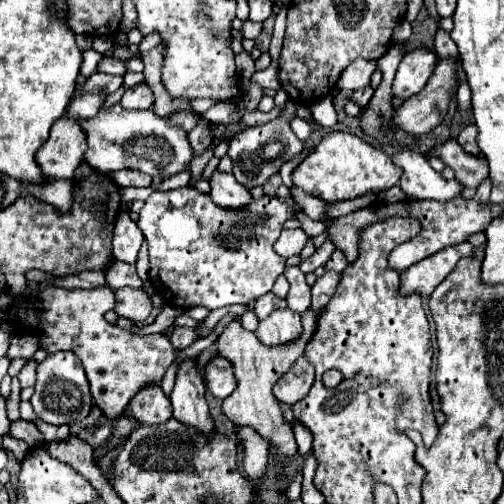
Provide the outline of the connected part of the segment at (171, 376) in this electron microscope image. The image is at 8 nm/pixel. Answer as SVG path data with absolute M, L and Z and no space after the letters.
M174 361L171 364L171 366L165 372L165 375L162 380L161 388L163 392L166 394L166 396L168 397L171 394L171 391L174 387L175 377L176 377L176 372L177 372L177 364L178 362L176 361Z

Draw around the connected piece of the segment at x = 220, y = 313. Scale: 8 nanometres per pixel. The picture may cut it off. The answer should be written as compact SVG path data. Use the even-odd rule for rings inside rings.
M238 304L238 306L225 306L211 310L207 318L204 319L201 327L196 328L196 331L200 337L204 338L214 330L218 321L228 313L240 314L240 316L242 316L246 310L248 310L248 306L242 306L242 304Z

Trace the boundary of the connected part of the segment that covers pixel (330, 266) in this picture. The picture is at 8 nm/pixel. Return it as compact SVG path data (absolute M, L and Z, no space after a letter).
M335 250L328 262L325 264L326 270L334 270L341 273L348 266L345 255L340 250Z

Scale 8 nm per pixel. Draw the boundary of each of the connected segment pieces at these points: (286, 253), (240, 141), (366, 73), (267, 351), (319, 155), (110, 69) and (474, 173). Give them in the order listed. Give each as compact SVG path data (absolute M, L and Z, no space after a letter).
M286 228L286 230L282 230L280 238L276 240L274 250L286 260L286 258L290 258L294 254L300 254L306 240L308 240L308 236L306 236L306 232L302 228L292 228L292 230Z
M288 100L276 120L270 120L270 122L266 122L266 124L262 124L262 126L246 128L246 130L242 130L240 134L236 134L236 136L230 140L228 156L236 162L232 174L236 176L236 180L238 180L240 184L244 184L246 188L262 186L262 184L268 180L268 176L272 176L274 172L280 170L280 166L282 166L284 162L292 160L294 156L298 156L298 154L302 152L304 144L296 138L296 134L294 134L292 128L290 128L290 122L292 122L294 116L296 116L296 102Z
M354 60L340 76L336 86L354 86L354 88L366 88L370 86L370 78L376 70L376 62L374 60Z
M308 308L308 310L301 316L301 322L303 326L302 336L300 340L294 340L290 344L280 344L280 346L266 346L258 340L258 336L254 332L248 332L240 320L232 320L224 332L218 336L216 340L216 348L218 348L218 354L222 354L234 368L234 376L236 376L236 390L224 398L224 404L222 404L222 410L224 414L234 422L234 424L246 424L246 426L252 426L262 438L266 438L270 442L270 456L272 456L272 464L274 464L274 476L278 482L288 482L288 476L286 476L286 468L284 468L284 460L286 458L292 458L296 456L298 452L298 444L294 440L294 432L292 432L292 426L290 422L284 418L284 412L280 408L280 402L278 398L274 396L272 388L274 384L290 370L290 366L304 354L304 348L308 340L314 334L314 328L316 328L316 318L314 318L314 310Z
M330 132L294 168L292 182L300 190L318 196L326 202L340 202L340 200L358 198L370 190L376 192L388 190L394 184L398 184L400 176L402 176L402 168L398 168L384 150L370 146L362 138L356 138L348 132Z
M104 56L102 60L100 60L100 64L98 64L98 72L106 72L106 74L124 74L126 72L126 66L124 66L124 62L120 62L120 60L116 60L116 58L112 58L112 56Z
M454 138L446 140L444 144L438 144L432 154L440 156L444 164L456 172L456 178L468 188L478 188L488 178L486 160L466 152Z

